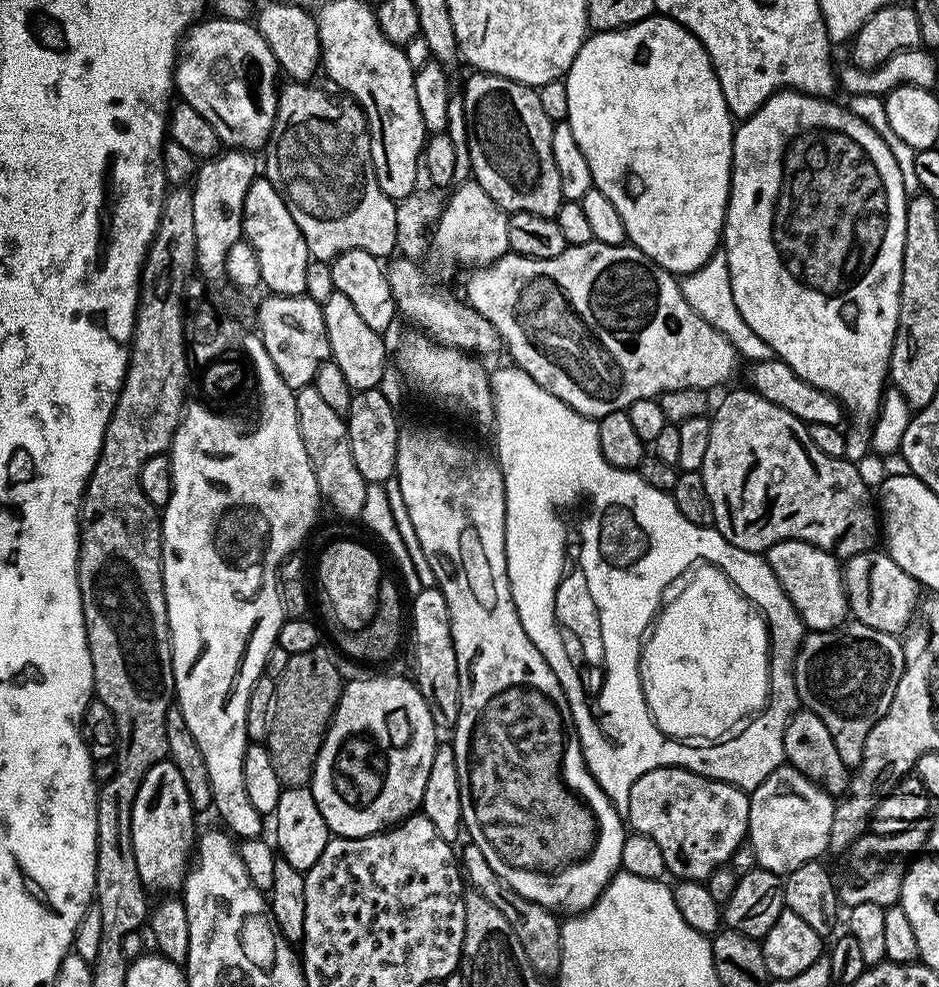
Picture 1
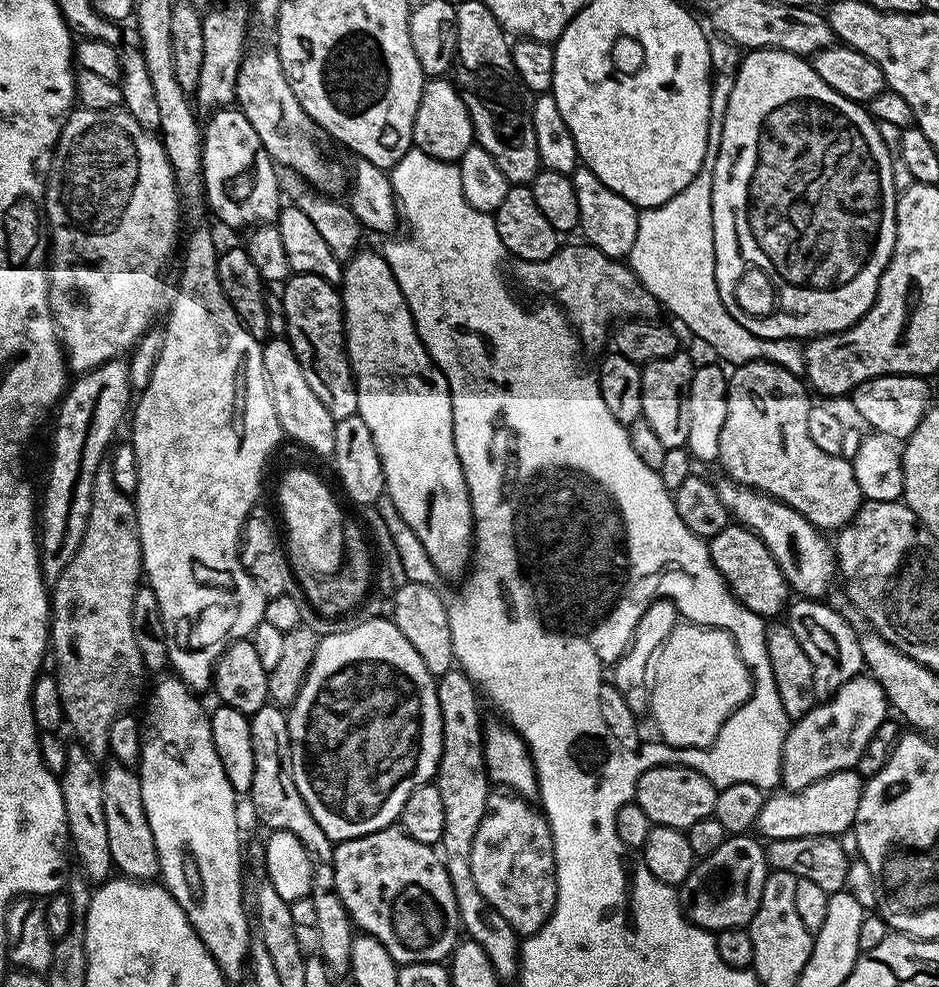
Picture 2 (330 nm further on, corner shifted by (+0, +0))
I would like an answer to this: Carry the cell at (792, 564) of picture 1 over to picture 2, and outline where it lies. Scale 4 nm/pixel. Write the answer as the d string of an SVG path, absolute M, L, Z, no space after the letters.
M730 522L712 539L707 541L708 553L722 578L728 584L728 588L736 595L742 606L746 606L754 614L765 618L776 616L789 607L790 589L788 580L782 574L778 562L774 562L774 554L766 550L762 538L751 532L742 524Z

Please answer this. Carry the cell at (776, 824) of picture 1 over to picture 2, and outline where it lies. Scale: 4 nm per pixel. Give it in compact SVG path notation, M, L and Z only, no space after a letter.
M861 674L846 682L834 695L817 703L815 708L789 727L780 759L780 778L783 787L789 792L797 792L835 772L847 768L855 769L858 758L862 758L862 750L866 750L866 742L870 742L874 730L878 730L878 726L882 726L882 722L889 719L889 716L888 699L884 697L880 683L873 680L871 675Z

